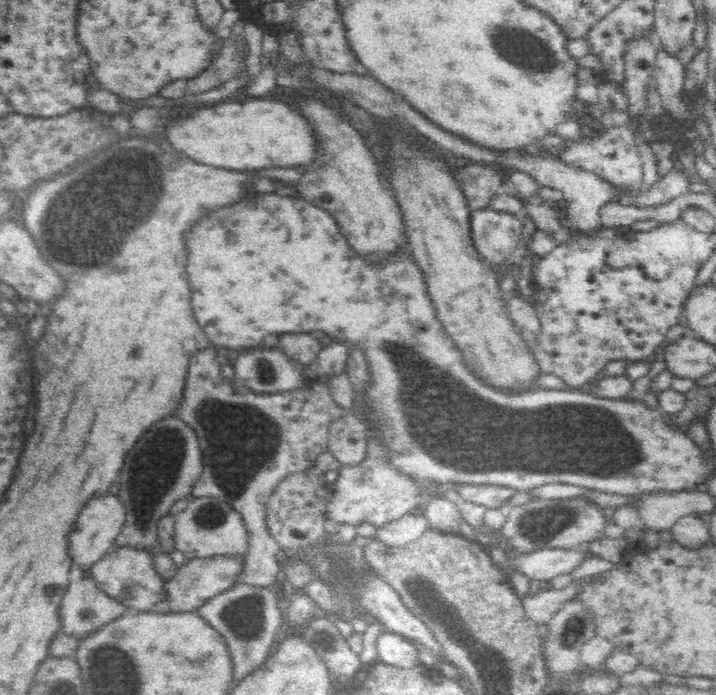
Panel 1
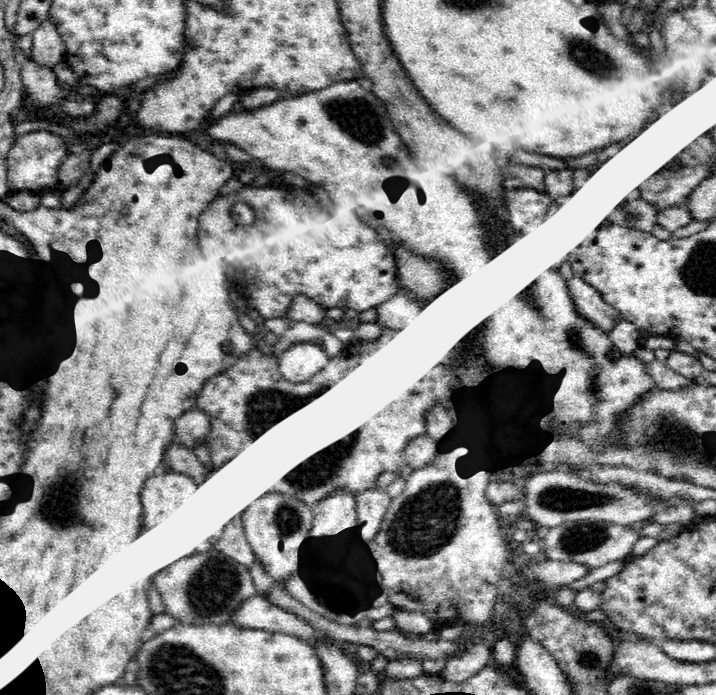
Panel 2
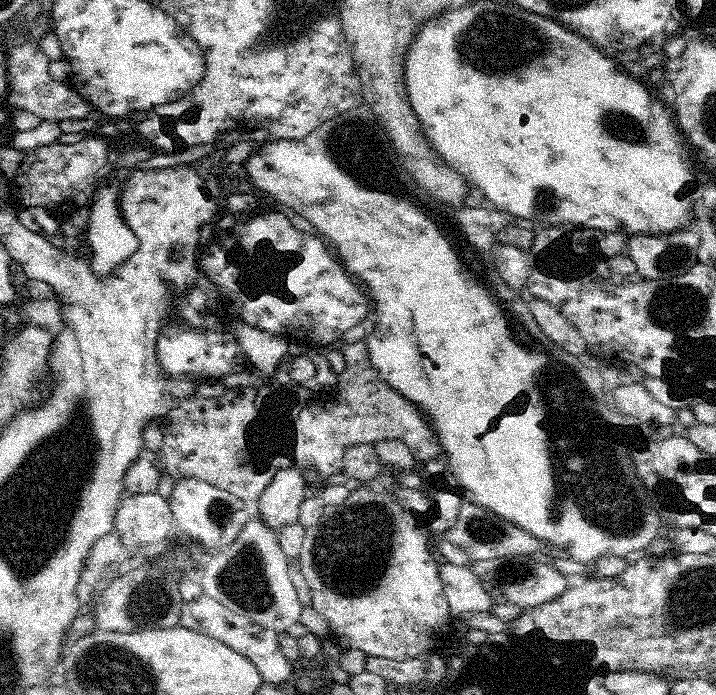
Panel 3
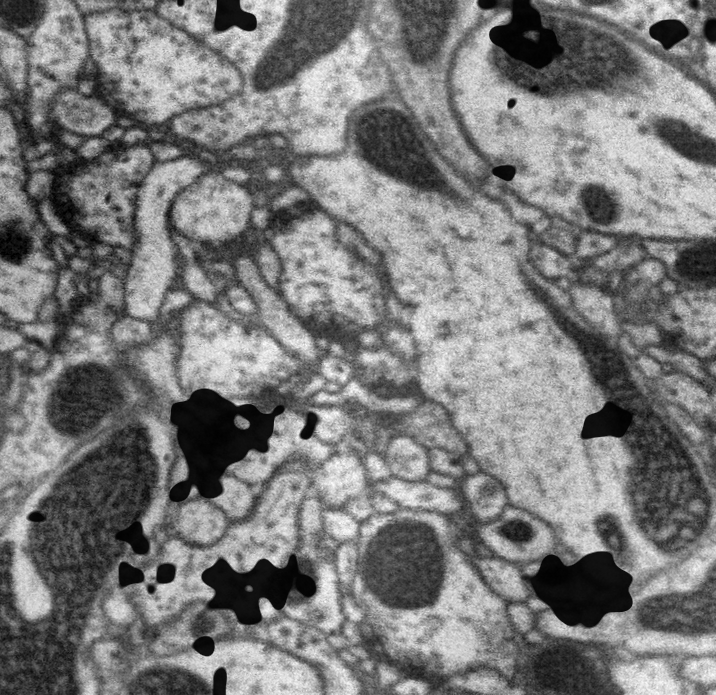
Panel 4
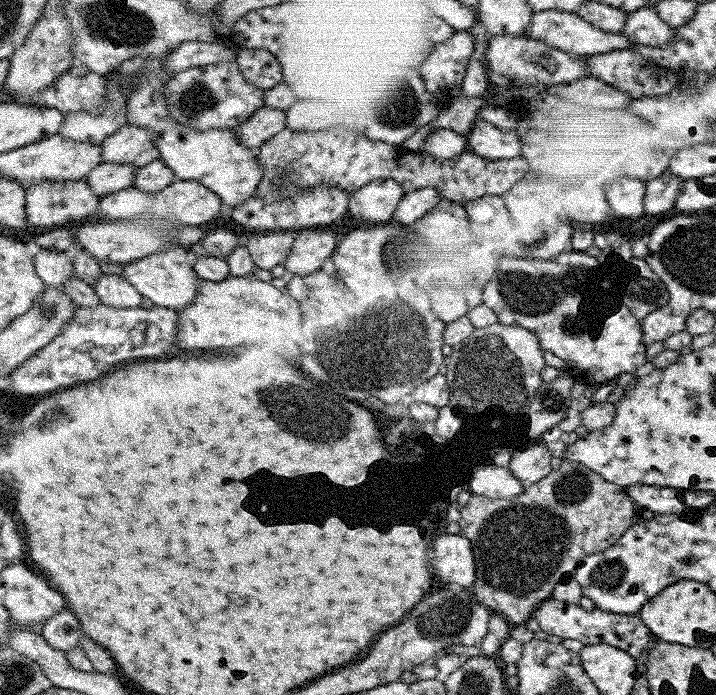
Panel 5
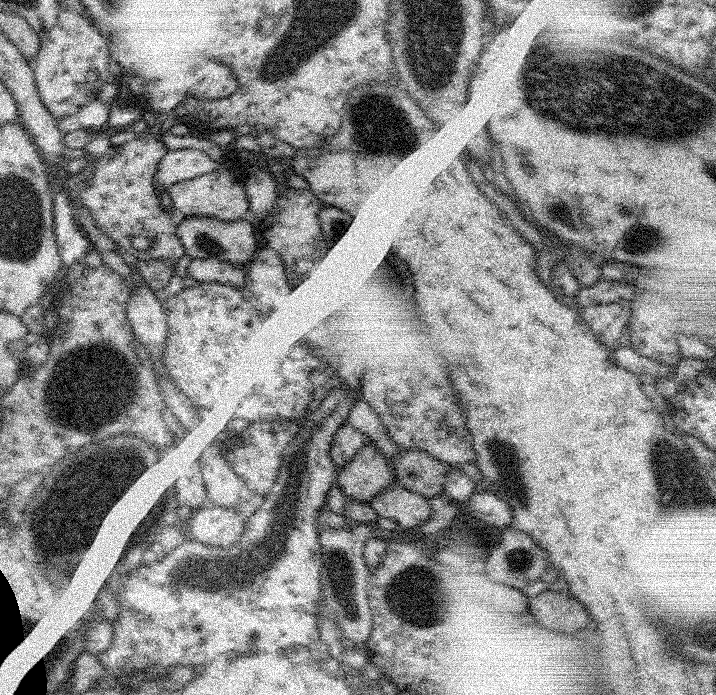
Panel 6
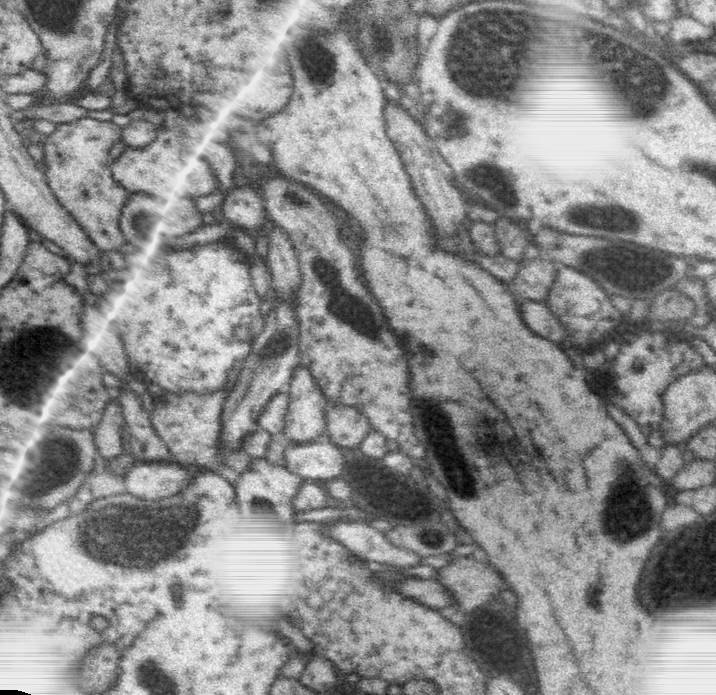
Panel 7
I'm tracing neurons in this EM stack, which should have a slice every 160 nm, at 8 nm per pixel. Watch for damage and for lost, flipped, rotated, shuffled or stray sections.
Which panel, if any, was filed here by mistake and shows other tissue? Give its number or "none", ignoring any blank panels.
5

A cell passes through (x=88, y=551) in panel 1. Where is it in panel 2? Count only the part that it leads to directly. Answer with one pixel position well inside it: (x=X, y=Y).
(x=170, y=498)

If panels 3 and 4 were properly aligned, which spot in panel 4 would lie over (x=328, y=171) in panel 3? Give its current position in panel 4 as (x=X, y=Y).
(x=361, y=176)

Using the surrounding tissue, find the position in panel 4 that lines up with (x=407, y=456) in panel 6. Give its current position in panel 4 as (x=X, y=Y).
(x=394, y=438)

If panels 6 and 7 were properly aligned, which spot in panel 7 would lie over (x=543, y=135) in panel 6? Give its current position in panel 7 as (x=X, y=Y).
(x=470, y=96)

